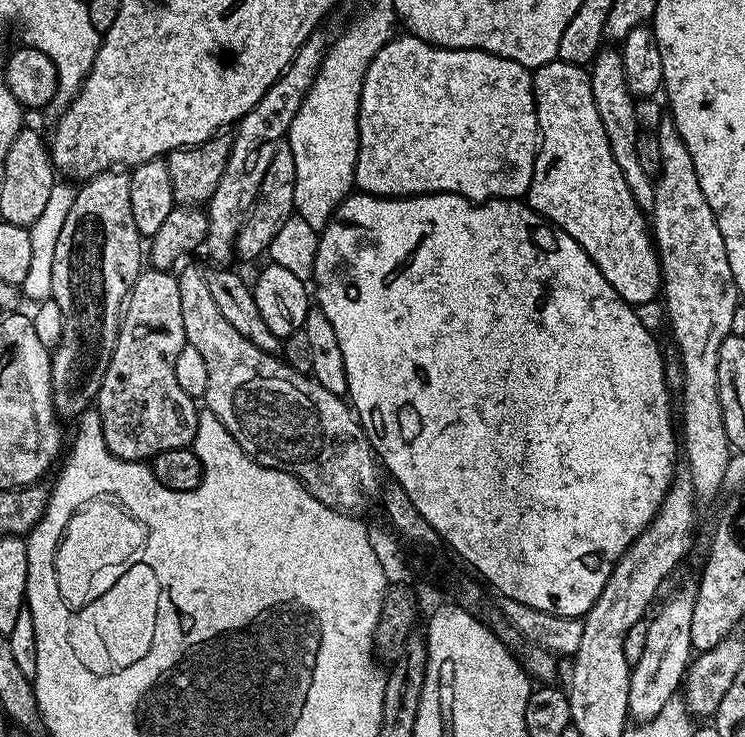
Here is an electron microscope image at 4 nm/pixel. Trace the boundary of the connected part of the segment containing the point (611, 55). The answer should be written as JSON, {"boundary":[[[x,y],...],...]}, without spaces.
{"boundary":[[[612,46],[601,47],[596,59],[590,65],[590,86],[594,94],[594,106],[598,106],[598,118],[602,118],[602,130],[606,130],[606,142],[610,142],[610,154],[614,154],[614,162],[618,162],[618,170],[622,170],[622,178],[626,178],[626,186],[634,194],[638,206],[651,210],[654,206],[656,186],[653,177],[642,170],[638,162],[637,139],[640,132],[634,118],[636,100],[626,86],[626,70],[619,51]]]}

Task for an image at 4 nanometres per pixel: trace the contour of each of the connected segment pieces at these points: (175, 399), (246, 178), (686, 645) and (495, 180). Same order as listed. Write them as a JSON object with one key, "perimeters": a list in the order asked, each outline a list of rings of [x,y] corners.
{"perimeters":[[[[144,270],[128,292],[127,301],[120,317],[120,329],[106,374],[96,392],[95,407],[100,414],[100,435],[103,447],[121,462],[155,458],[160,452],[187,448],[196,438],[200,421],[197,401],[182,386],[174,374],[178,354],[182,354],[186,341],[182,326],[182,298],[180,281],[168,270]]],[[[317,30],[308,35],[284,73],[235,125],[230,158],[226,158],[226,170],[222,170],[222,178],[218,178],[218,190],[214,190],[206,205],[208,229],[202,248],[203,251],[208,251],[208,256],[212,259],[209,261],[213,265],[224,266],[229,263],[228,259],[233,259],[240,227],[244,225],[249,210],[256,202],[262,178],[266,178],[266,166],[270,166],[270,158],[274,158],[274,154],[285,143],[288,128],[294,122],[294,114],[298,114],[298,106],[302,106],[304,93],[310,90],[320,63],[328,52],[328,45],[334,39],[333,33],[324,31]]],[[[680,588],[654,615],[648,620],[646,630],[646,650],[638,662],[631,665],[630,696],[628,698],[628,714],[633,721],[652,720],[681,691],[684,673],[694,656],[690,642],[690,621],[694,616],[696,588]]],[[[411,34],[397,35],[389,40],[370,62],[366,78],[362,82],[360,109],[358,110],[358,158],[356,159],[355,187],[370,196],[430,196],[434,192],[449,192],[465,196],[473,202],[497,198],[520,198],[530,186],[538,151],[538,129],[536,127],[536,99],[532,96],[532,72],[518,62],[479,52],[477,48],[439,48],[427,44]]]]}

